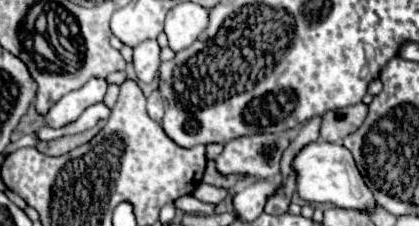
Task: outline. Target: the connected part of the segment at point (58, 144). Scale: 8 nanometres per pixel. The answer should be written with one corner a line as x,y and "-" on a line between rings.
101,119
95,127
83,131
83,133
77,133
77,135
65,135
65,137
59,137
59,139
53,139
53,141
41,141
37,145
37,149
45,155
63,155
63,153
69,153
71,149
83,145
83,143
89,143
105,125
107,121

